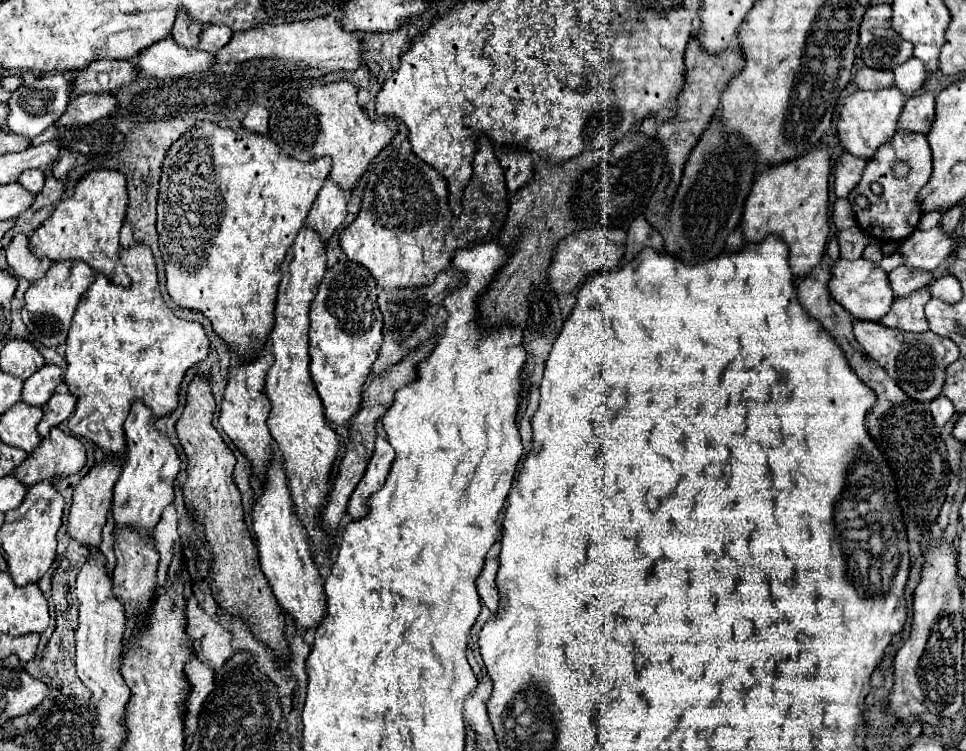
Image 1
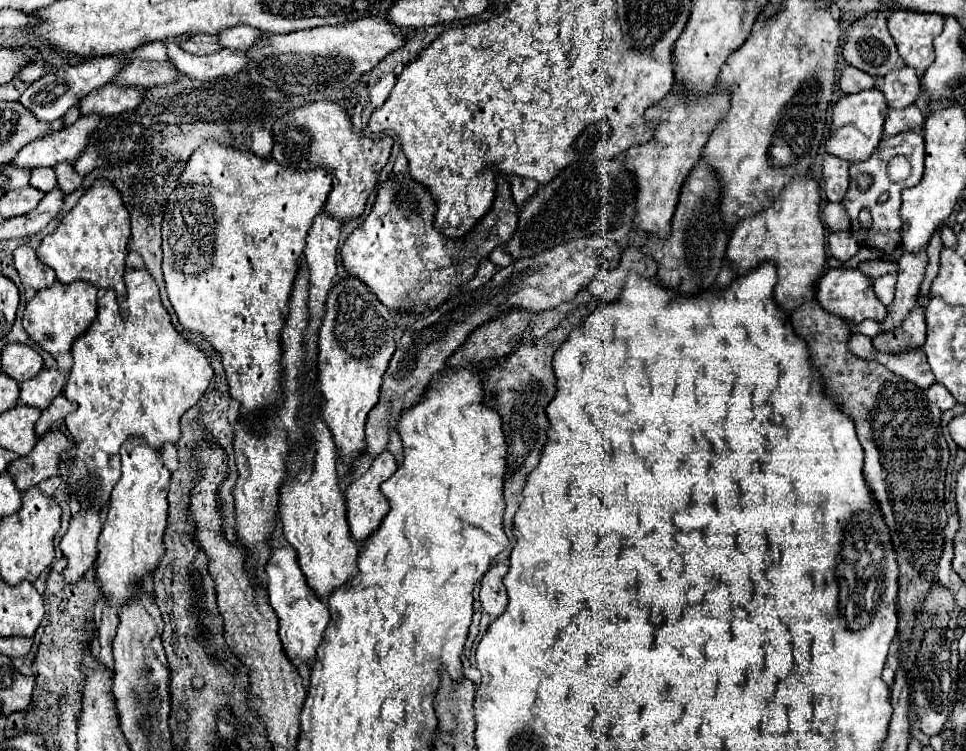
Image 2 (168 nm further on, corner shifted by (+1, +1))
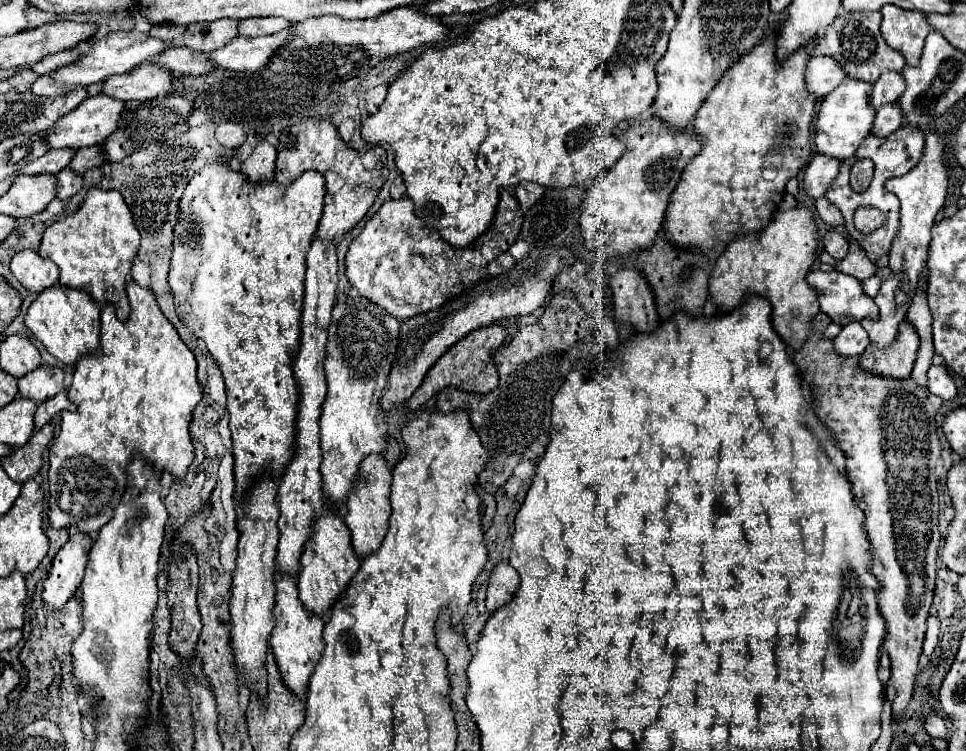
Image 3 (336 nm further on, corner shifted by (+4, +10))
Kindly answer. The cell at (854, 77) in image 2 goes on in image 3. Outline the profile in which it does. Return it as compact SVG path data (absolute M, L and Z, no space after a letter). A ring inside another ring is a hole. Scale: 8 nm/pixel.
M828 56L810 58L806 68L806 86L808 86L808 92L814 94L816 98L824 98L844 80L846 80L844 70L840 70L840 66L832 62L832 58Z

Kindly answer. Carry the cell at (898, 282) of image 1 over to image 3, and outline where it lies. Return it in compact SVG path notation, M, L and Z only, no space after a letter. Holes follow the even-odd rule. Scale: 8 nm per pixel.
M872 276L872 278L866 278L866 280L862 280L860 282L862 284L862 290L870 296L870 298L874 298L876 294L878 294L878 290L880 290L880 284L882 284L882 280L878 278L878 276Z

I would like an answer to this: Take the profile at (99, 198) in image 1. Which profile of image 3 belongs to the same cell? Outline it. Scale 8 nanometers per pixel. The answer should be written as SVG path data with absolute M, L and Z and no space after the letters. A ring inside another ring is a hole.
M90 188L82 206L60 222L46 228L40 244L40 256L52 260L60 268L60 284L82 290L92 296L94 302L112 304L120 322L128 320L130 304L126 298L126 282L130 268L138 256L140 232L134 218L116 190Z

